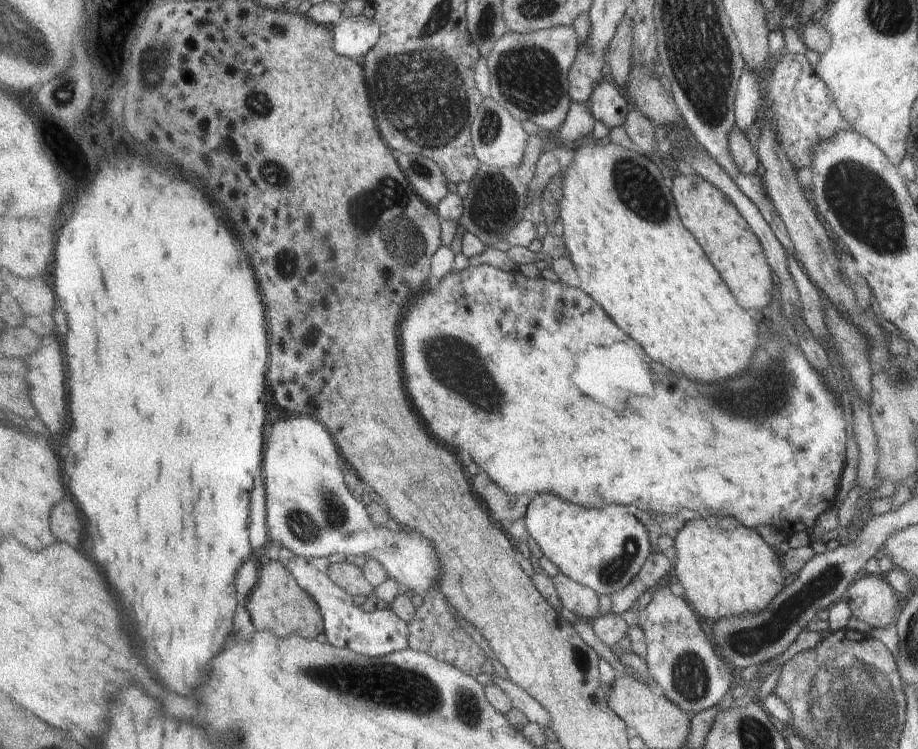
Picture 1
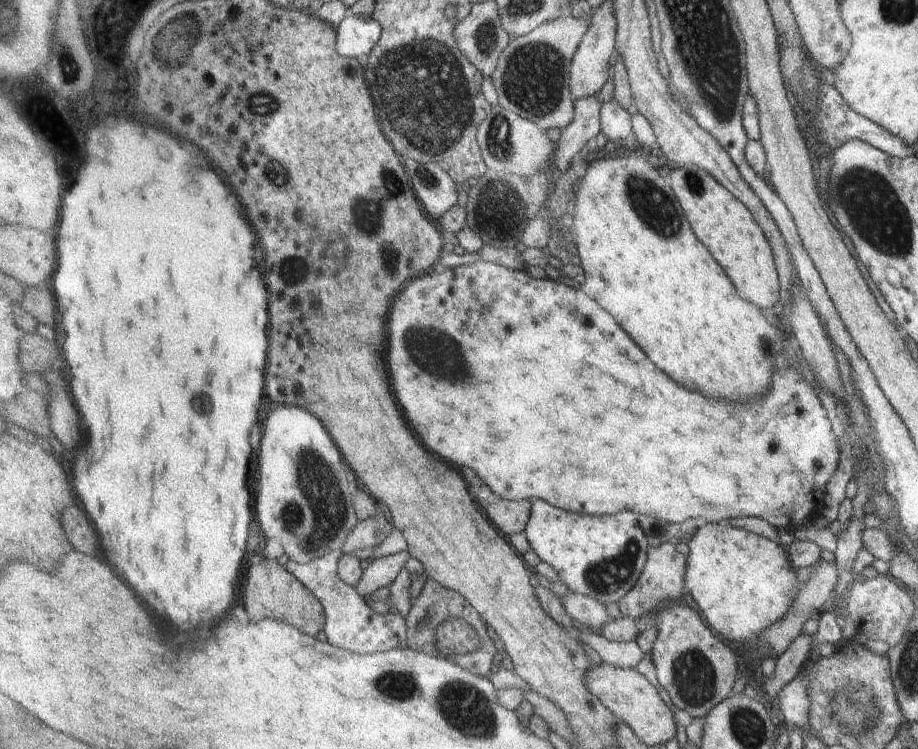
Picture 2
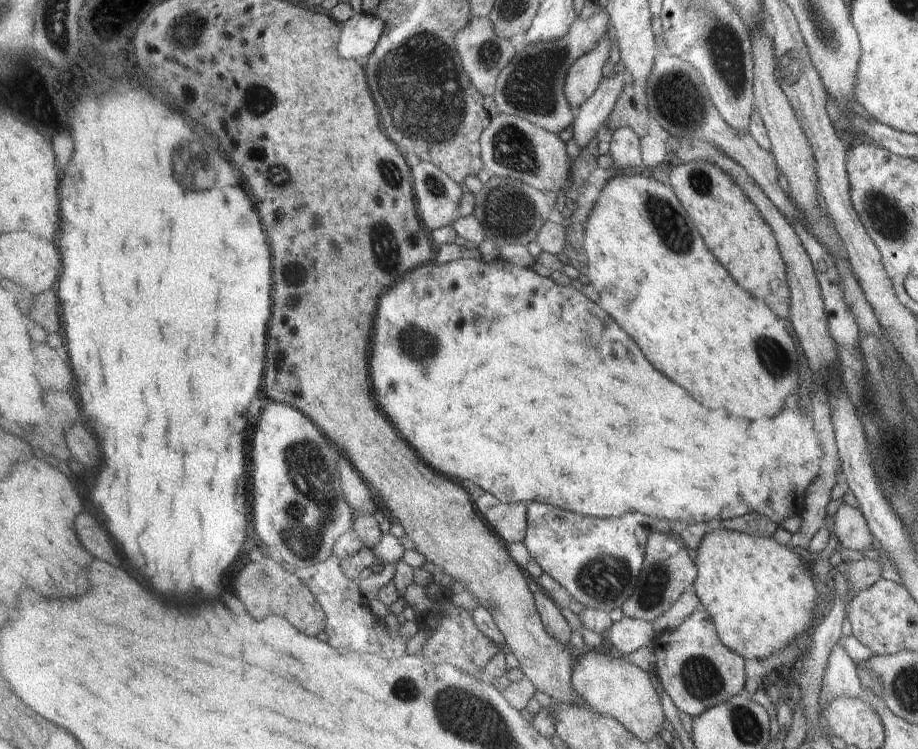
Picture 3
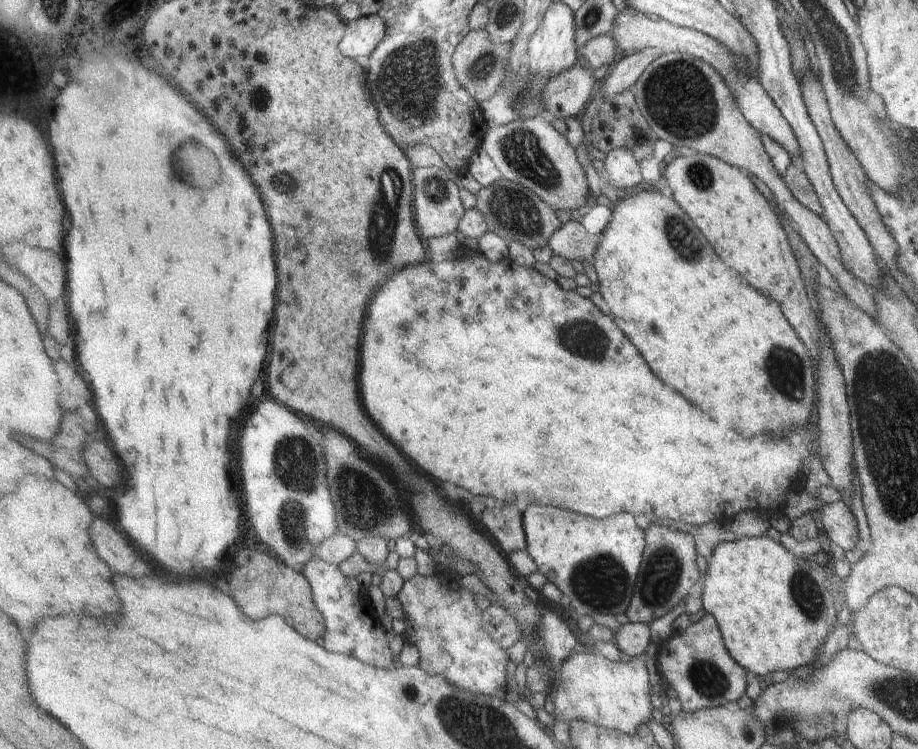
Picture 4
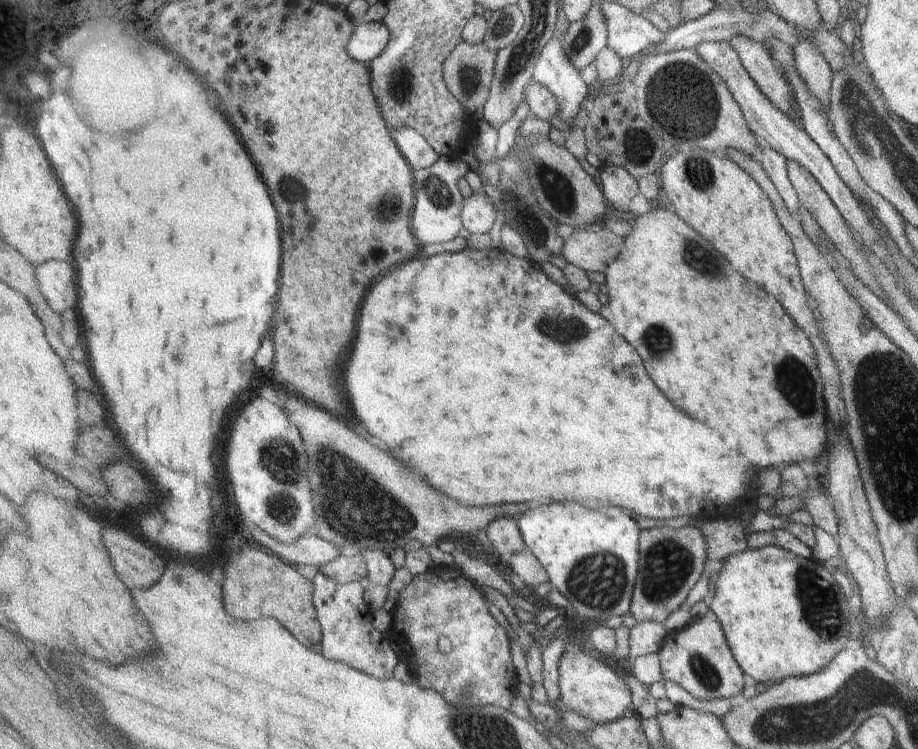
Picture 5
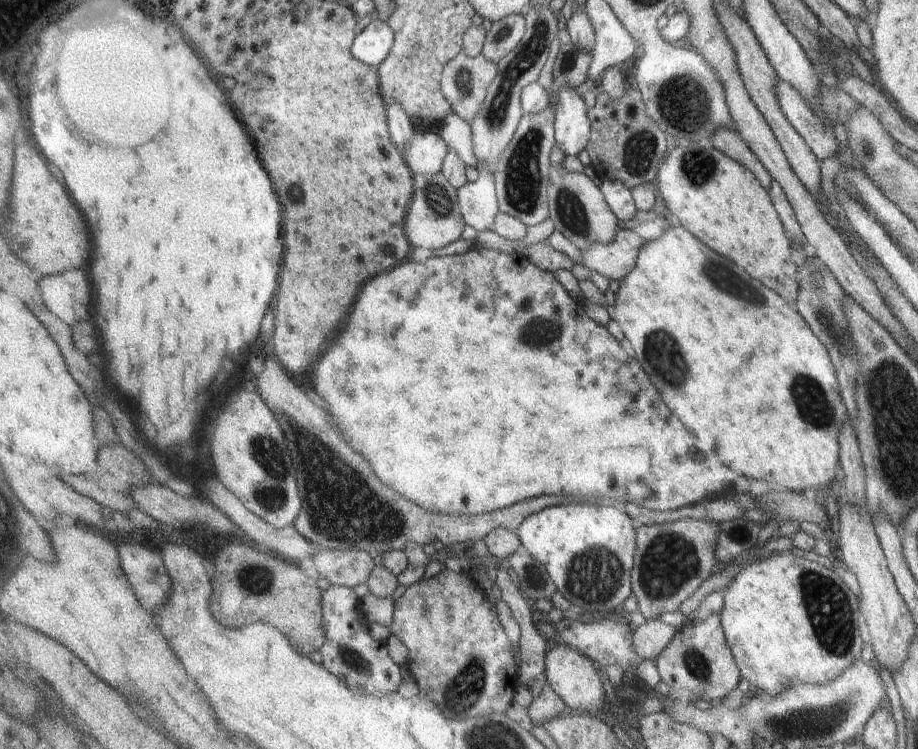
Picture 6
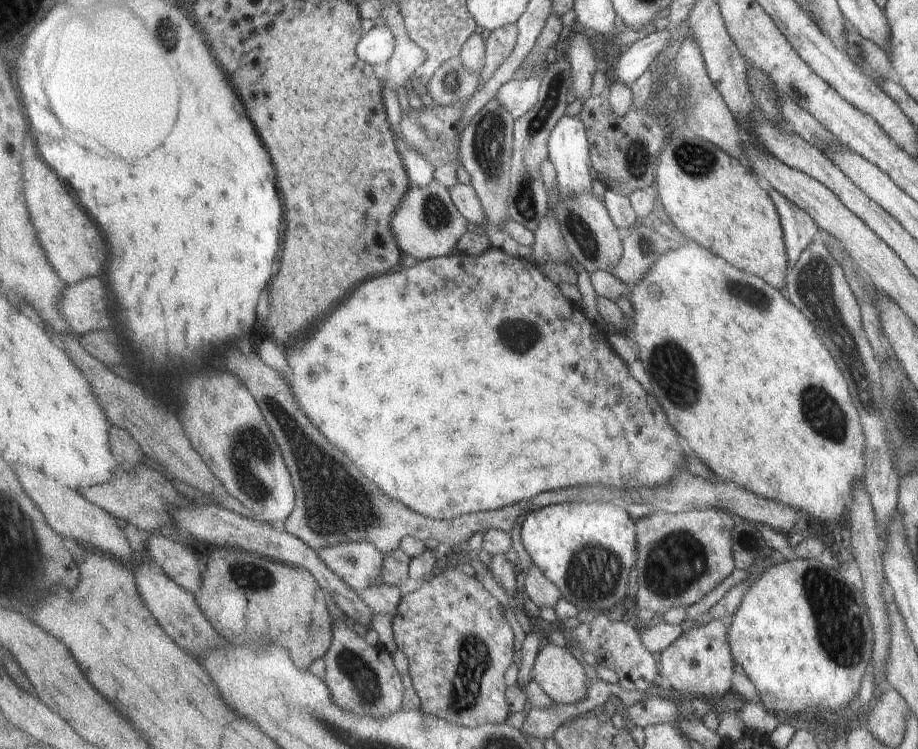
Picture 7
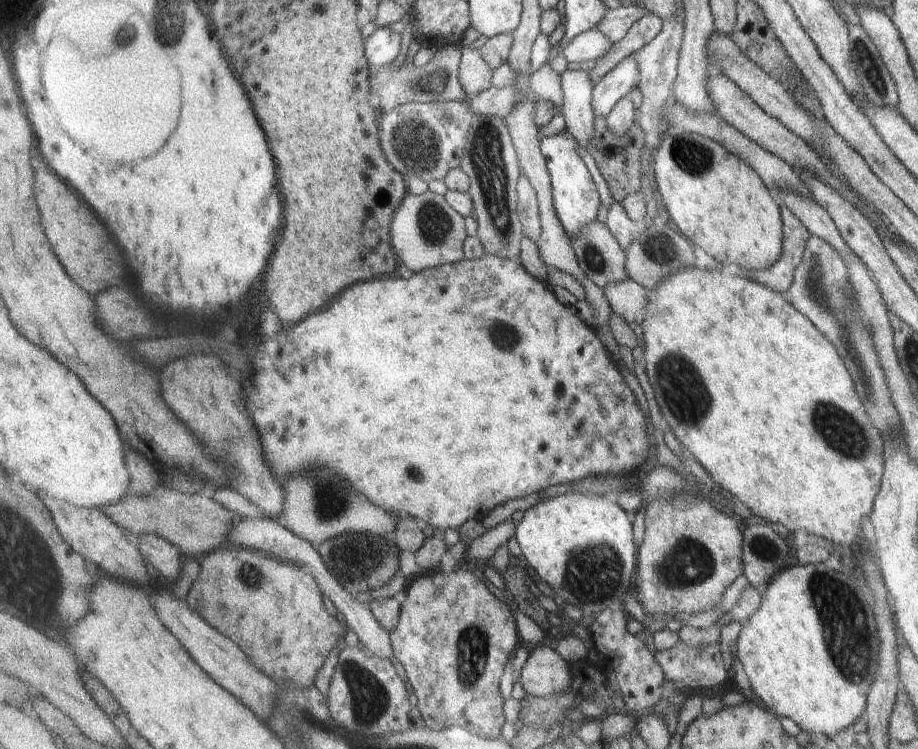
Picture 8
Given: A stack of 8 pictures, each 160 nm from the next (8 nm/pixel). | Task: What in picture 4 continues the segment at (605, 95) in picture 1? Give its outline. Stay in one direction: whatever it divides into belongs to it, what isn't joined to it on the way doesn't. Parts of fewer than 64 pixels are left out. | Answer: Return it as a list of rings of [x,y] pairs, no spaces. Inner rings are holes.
[[[615,149],[606,155],[604,168],[609,181],[618,188],[621,199],[643,182],[640,162],[629,149]]]

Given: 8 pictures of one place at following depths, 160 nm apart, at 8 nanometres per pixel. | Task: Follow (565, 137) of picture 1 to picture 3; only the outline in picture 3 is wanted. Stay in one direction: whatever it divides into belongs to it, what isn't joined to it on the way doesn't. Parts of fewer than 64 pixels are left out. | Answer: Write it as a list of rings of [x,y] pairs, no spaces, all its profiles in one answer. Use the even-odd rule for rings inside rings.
[[[619,66],[616,73],[612,77],[605,77],[600,82],[597,92],[580,106],[576,111],[572,130],[574,139],[581,148],[597,136],[599,128],[603,128],[615,110],[623,87],[635,82],[635,77],[626,68]]]

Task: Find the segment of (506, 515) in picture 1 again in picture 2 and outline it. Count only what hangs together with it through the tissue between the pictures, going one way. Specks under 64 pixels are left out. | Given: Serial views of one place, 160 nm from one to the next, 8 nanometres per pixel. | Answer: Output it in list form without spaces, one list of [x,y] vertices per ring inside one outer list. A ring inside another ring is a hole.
[[[483,486],[477,494],[477,500],[489,518],[501,528],[507,536],[525,532],[525,528],[532,516],[532,504],[528,500],[510,501],[501,498],[489,486]]]

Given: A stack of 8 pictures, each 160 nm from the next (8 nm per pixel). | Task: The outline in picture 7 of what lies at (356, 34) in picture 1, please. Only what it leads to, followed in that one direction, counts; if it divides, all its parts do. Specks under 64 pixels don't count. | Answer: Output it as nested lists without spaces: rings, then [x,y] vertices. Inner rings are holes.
[[[374,26],[364,35],[356,51],[369,64],[387,66],[396,49],[396,38],[389,26]]]

